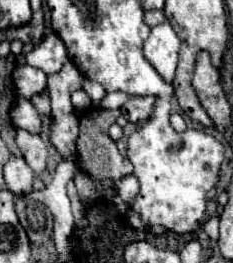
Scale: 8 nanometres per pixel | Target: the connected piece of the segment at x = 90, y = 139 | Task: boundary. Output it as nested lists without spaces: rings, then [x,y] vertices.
[[[89,109],[79,117],[79,137],[77,137],[77,163],[81,171],[87,171],[95,179],[121,179],[133,173],[133,165],[121,157],[115,141],[109,137],[109,127],[121,115],[119,109]]]

